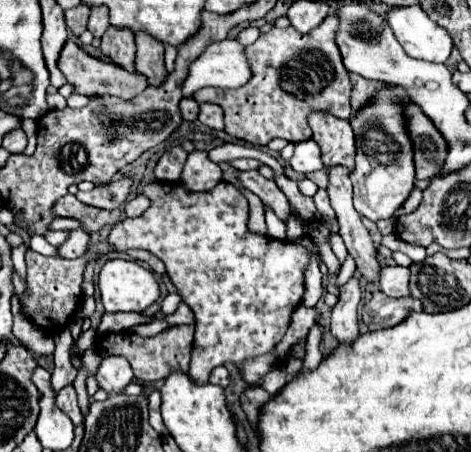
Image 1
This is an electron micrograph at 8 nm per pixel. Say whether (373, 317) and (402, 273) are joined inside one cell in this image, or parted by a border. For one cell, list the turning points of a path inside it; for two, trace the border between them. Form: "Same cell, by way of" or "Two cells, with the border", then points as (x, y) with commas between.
Two cells, with the border (376, 288), (382, 290), (386, 295), (389, 295), (393, 298), (411, 296)

